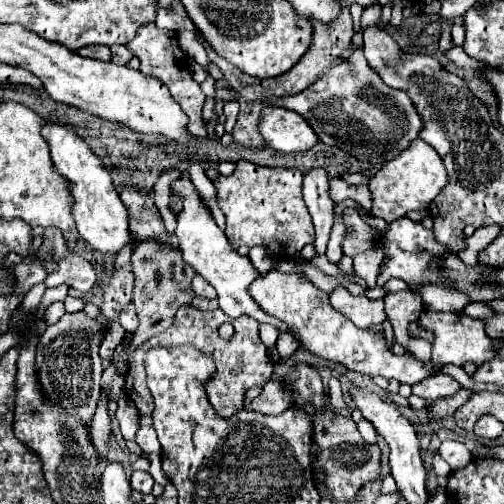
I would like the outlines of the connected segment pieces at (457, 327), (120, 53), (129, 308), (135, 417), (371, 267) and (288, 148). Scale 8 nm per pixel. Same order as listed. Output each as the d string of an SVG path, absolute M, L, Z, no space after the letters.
M423 310L419 316L419 326L433 332L433 342L431 342L433 346L431 362L433 364L455 364L455 366L463 366L465 362L483 364L495 356L493 340L485 334L481 320L475 320L469 316L457 316L453 312Z
M111 46L111 54L111 62L117 65L126 65L133 58L133 54L125 46Z
M129 302L121 314L119 314L119 324L127 330L127 332L135 332L137 326L139 326L139 320L137 320L137 312L135 312L135 306L133 302Z
M123 396L123 398L119 400L119 408L117 408L115 418L119 420L123 438L135 440L135 432L137 432L137 428L139 428L139 412L137 412L135 404L133 404L127 396Z
M378 241L374 248L368 249L353 259L355 273L366 282L369 288L377 286L377 277L384 254L385 247L381 241Z
M267 106L263 110L259 132L267 146L285 154L305 152L319 142L303 116L281 106Z

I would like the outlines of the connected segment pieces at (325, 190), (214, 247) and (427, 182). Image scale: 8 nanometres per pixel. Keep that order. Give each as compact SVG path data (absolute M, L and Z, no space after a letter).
M323 168L309 170L303 178L303 198L315 224L315 256L325 254L331 226L333 226L333 202L329 198L329 180Z
M181 176L171 186L173 186L173 194L183 202L183 210L177 214L177 230L175 230L175 236L179 238L179 244L181 244L179 248L181 248L183 260L217 290L219 308L229 318L249 316L249 318L255 318L259 324L275 326L279 330L279 334L291 332L291 328L287 324L283 324L277 318L271 318L269 314L259 310L255 300L249 296L247 288L255 278L259 278L259 272L253 268L253 264L251 264L251 260L247 256L241 256L235 250L231 250L231 244L227 242L223 230L215 224L209 210L203 208L203 202L197 196L197 192L195 192L193 184L189 182L189 178Z
M419 138L401 152L395 160L387 162L377 176L371 178L369 190L373 194L371 214L393 222L393 218L401 218L411 210L427 210L427 206L435 200L439 190L447 186L447 170L439 158L439 154Z

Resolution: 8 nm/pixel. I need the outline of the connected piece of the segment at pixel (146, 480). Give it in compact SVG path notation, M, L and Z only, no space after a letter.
M135 470L129 478L131 482L131 488L141 492L141 494L151 494L151 488L153 488L153 478L149 472L141 472L141 470Z

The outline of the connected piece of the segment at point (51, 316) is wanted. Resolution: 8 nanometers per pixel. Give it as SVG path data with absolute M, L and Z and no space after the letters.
M53 302L47 310L45 310L45 320L47 320L47 324L55 324L55 322L59 322L59 318L65 314L65 306L63 306L63 302Z

